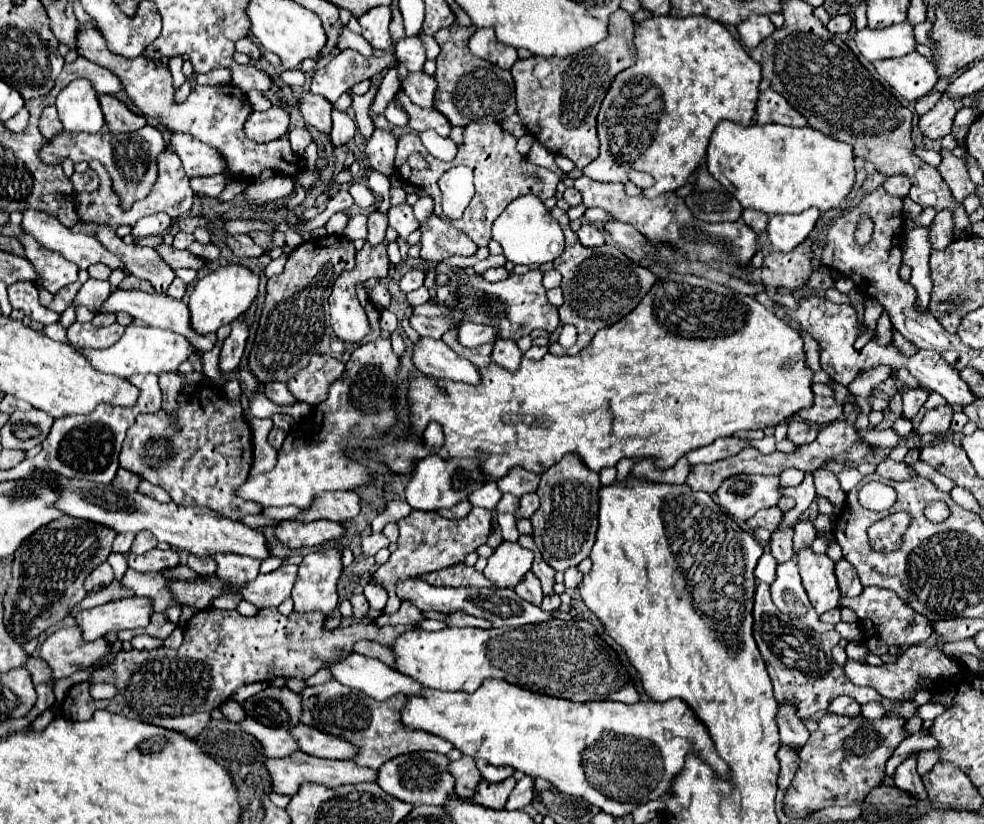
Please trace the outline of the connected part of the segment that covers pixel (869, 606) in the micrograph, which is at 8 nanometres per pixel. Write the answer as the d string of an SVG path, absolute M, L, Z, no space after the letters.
M865 587L861 595L857 597L843 597L841 599L841 605L843 607L849 607L855 611L857 619L859 619L859 625L863 629L863 645L867 647L869 653L875 653L875 655L883 655L887 653L887 649L895 643L899 645L917 645L917 643L923 643L931 633L933 629L931 627L931 621L921 617L917 611L913 611L909 605L905 605L895 593L891 593L889 589L879 589L879 587Z

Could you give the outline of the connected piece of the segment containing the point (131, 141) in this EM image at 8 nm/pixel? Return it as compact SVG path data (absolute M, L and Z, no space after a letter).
M145 125L143 129L135 133L123 133L123 135L113 135L113 133L69 133L61 131L55 137L51 137L43 149L39 151L41 161L45 165L61 165L65 159L71 159L73 163L79 161L101 161L105 169L111 173L113 179L113 189L121 199L121 207L129 209L135 201L145 199L157 179L157 153L165 149L161 131L157 127Z

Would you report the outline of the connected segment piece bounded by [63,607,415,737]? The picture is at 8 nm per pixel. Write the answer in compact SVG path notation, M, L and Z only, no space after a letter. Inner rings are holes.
M209 607L195 613L185 625L181 649L159 647L153 651L121 651L115 663L97 669L89 683L73 685L63 705L71 705L73 721L89 721L97 709L107 709L129 719L141 719L187 737L197 737L211 719L211 711L223 705L241 685L271 681L275 677L307 679L327 661L337 661L353 653L353 643L359 639L371 639L389 647L397 635L415 629L413 625L377 627L375 623L355 623L327 631L325 619L317 611L293 611L285 617L277 609L261 609L259 617L243 617L239 611ZM91 683L113 683L117 695L97 703L89 695Z

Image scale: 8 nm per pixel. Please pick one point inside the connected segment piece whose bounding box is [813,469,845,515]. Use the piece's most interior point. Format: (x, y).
(827, 485)

